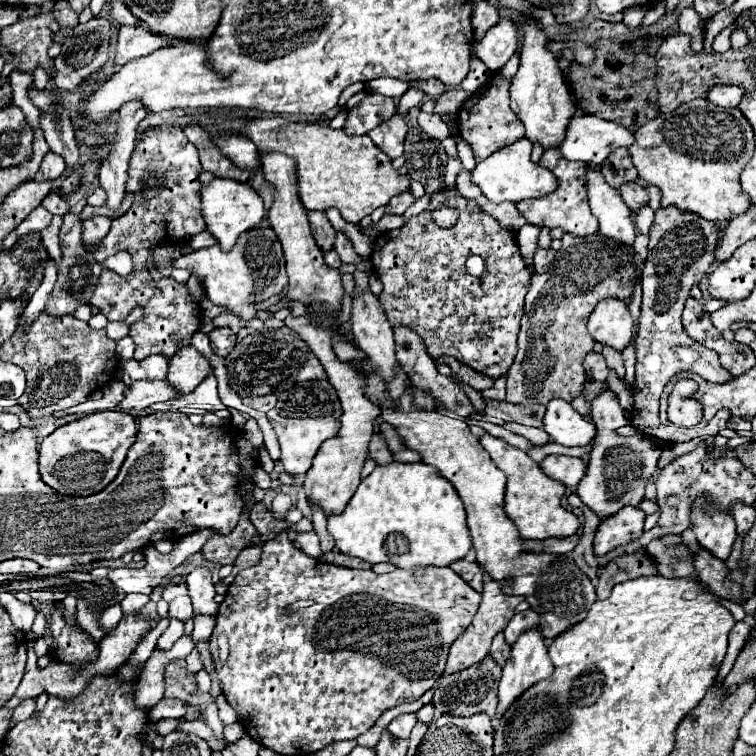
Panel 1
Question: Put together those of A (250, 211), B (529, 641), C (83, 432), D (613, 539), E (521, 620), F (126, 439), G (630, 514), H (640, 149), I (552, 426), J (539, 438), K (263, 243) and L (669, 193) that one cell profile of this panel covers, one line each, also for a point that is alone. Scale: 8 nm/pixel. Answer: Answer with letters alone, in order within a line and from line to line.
A
B
C F
D G
E
H L
I
J
K

